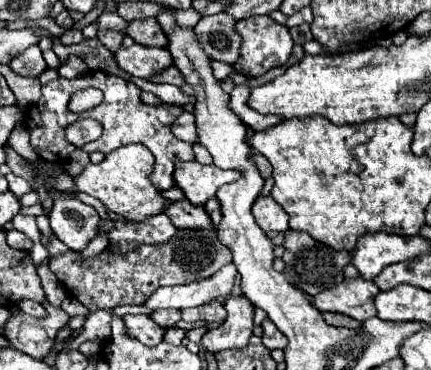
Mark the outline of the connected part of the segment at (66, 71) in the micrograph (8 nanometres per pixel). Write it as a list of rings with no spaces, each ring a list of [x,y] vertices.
[[[69,56],[69,60],[57,70],[61,76],[65,78],[75,78],[75,76],[81,76],[81,74],[87,74],[89,68],[87,64],[79,58],[79,56]]]

